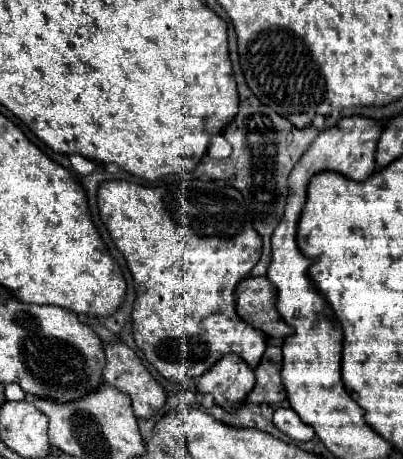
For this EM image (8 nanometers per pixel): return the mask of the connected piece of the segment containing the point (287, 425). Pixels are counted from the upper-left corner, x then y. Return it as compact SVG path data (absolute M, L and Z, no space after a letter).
M277 408L273 416L273 424L297 442L307 442L315 436L315 430L309 424L305 424L291 408Z

